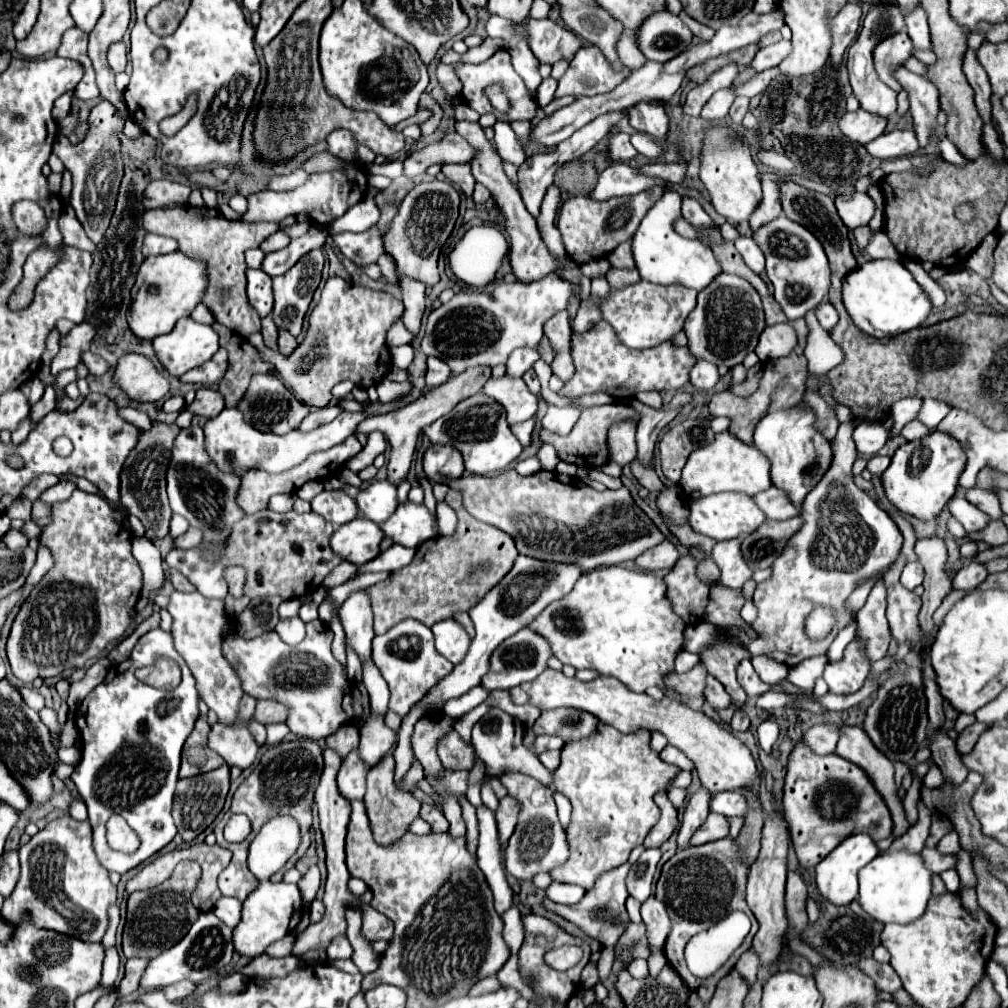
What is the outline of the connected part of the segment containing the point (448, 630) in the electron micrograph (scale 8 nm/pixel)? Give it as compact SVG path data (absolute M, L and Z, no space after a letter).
M449 618L445 622L437 622L433 624L433 636L435 636L435 648L441 656L445 656L451 664L459 664L463 660L463 656L469 650L469 636L465 634L463 626Z

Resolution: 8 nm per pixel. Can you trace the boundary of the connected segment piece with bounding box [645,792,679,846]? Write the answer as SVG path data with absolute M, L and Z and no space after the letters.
M659 792L657 796L657 804L661 808L661 818L659 822L651 828L651 832L645 838L645 846L661 846L677 828L677 810L673 808L673 804L669 802L665 792Z

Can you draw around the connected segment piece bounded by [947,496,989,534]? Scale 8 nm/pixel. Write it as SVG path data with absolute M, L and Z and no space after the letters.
M955 496L947 504L949 514L965 528L965 532L977 532L983 530L989 522L989 516L985 516L977 506L973 506L965 496Z

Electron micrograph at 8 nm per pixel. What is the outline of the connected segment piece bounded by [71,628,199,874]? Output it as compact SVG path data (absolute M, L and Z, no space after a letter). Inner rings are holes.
M161 628L141 636L133 654L125 662L109 668L105 680L81 702L75 716L81 734L81 762L75 766L71 780L81 800L87 804L89 824L93 826L93 846L99 862L107 870L125 874L167 846L177 834L171 818L171 804L179 780L181 748L199 718L197 704L199 694L195 678L175 650L171 634ZM157 654L179 660L183 682L175 690L157 690L135 678L133 672L151 664ZM113 814L123 816L141 838L139 850L131 856L115 852L107 844L107 820ZM157 822L161 822L161 828L155 828Z

